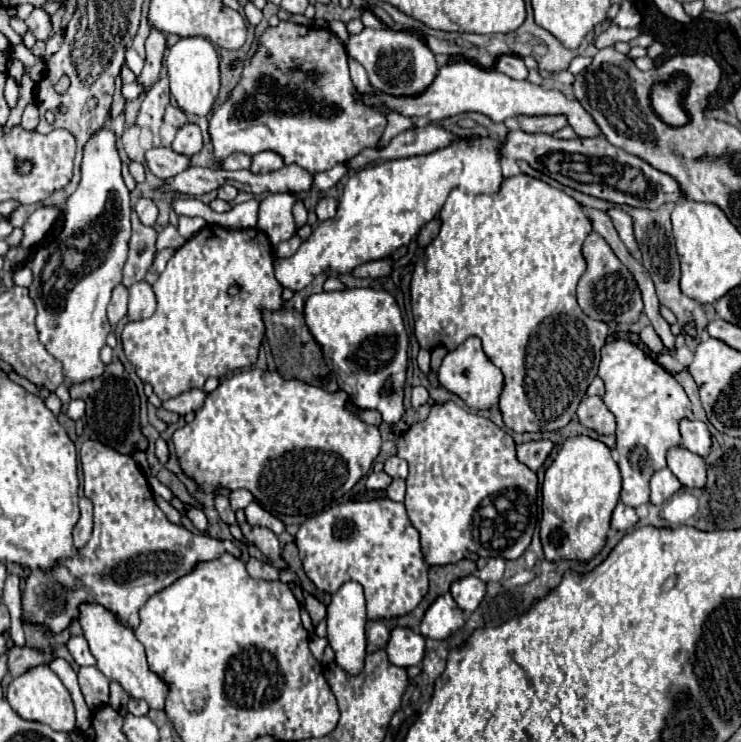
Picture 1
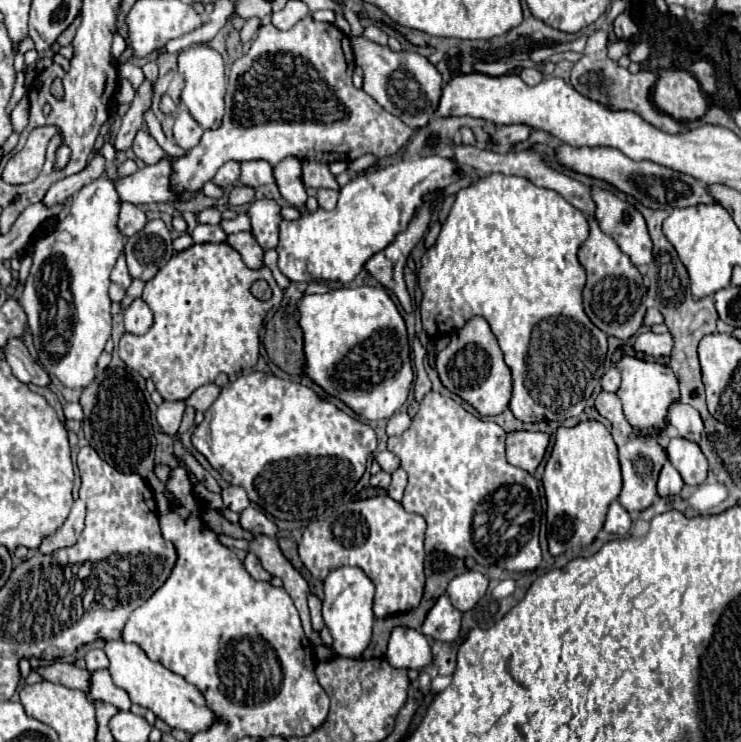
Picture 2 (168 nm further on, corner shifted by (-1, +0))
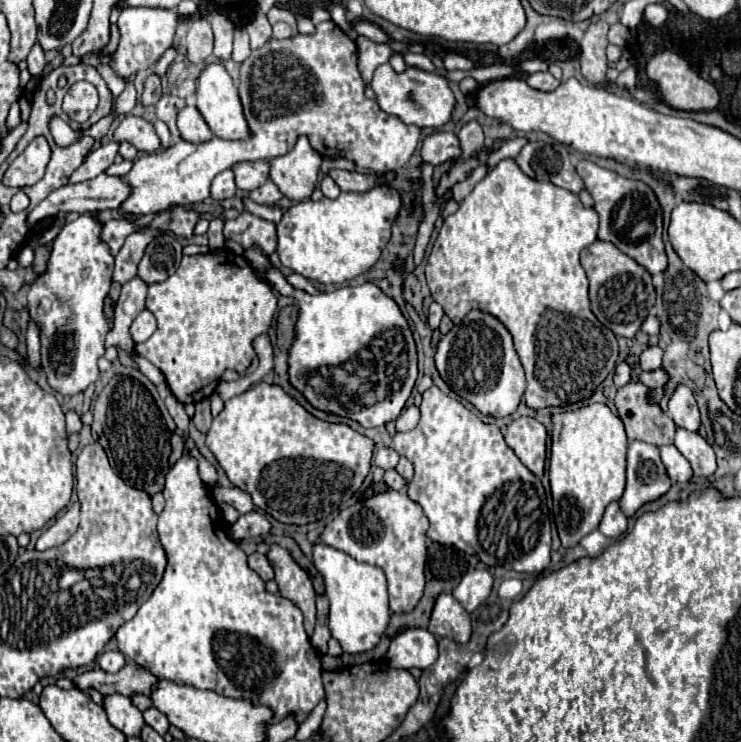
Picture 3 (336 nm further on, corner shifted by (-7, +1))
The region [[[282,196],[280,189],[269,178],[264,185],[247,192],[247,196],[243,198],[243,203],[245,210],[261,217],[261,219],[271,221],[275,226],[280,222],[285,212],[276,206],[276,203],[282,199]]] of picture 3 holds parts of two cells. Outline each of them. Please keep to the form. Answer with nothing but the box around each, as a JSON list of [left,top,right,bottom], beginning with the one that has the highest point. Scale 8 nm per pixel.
[[247,179,282,206],[243,196,285,226]]

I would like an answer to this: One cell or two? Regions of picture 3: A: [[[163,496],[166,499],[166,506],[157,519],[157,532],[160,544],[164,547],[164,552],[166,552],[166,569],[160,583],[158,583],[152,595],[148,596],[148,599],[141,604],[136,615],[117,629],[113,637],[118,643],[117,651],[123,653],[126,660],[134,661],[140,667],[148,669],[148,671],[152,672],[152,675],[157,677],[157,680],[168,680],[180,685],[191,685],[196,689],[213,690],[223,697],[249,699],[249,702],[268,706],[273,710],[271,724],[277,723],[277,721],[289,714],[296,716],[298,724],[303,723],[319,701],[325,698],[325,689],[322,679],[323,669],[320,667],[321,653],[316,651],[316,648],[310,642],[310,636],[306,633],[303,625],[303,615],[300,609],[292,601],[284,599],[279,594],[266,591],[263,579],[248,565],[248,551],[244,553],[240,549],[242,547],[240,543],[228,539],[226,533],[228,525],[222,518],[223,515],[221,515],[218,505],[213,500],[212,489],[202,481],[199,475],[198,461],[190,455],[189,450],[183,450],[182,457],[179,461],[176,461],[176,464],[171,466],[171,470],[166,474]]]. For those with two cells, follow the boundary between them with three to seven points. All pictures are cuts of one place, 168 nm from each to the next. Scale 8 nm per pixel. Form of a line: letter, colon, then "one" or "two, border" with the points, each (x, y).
A: one

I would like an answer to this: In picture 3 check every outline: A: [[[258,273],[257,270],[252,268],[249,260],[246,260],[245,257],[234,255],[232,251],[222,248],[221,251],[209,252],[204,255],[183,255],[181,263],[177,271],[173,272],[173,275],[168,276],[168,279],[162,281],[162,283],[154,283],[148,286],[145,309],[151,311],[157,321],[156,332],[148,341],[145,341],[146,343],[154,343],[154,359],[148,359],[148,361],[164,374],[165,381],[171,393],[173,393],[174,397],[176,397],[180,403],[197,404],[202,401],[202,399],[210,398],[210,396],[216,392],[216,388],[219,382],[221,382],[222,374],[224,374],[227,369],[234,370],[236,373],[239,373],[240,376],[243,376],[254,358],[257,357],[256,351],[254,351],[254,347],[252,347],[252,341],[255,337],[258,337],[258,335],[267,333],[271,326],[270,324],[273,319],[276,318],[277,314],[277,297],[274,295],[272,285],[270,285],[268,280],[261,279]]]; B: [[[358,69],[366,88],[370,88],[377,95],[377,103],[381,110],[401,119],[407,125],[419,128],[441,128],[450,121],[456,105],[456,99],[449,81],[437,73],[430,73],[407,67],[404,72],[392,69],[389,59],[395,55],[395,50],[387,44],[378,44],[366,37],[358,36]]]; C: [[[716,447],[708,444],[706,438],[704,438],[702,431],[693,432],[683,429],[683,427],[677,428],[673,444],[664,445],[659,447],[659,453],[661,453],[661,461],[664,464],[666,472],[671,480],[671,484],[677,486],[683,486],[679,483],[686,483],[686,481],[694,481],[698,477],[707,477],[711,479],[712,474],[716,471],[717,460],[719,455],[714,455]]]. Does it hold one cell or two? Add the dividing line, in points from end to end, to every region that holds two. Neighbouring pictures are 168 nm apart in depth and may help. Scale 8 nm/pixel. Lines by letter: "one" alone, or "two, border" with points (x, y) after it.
A: one
B: two, border (388, 62), (382, 63), (373, 72), (370, 87)
C: two, border (674, 444), (689, 463), (694, 478)

